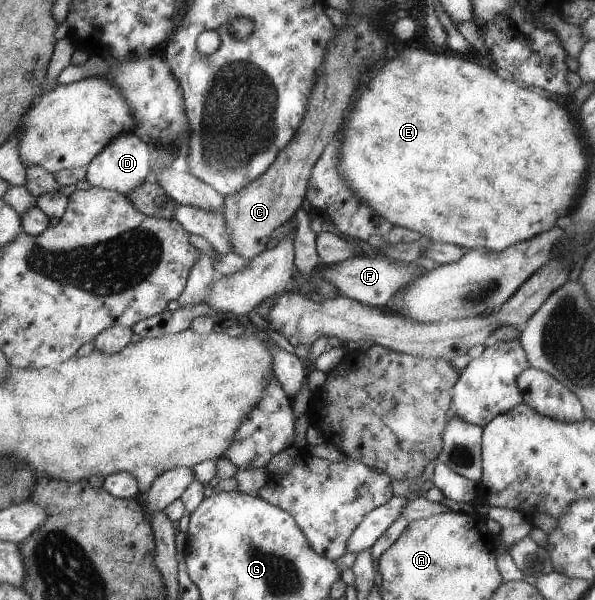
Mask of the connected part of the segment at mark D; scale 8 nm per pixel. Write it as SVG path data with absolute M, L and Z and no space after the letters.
M122 130L89 163L85 180L90 182L91 187L104 188L126 195L141 186L142 182L149 180L151 170L150 151L149 145L138 138L133 131Z

